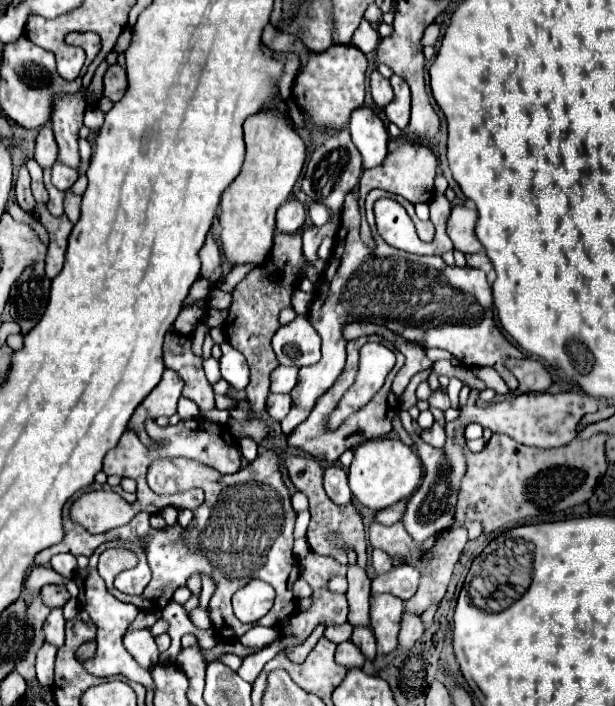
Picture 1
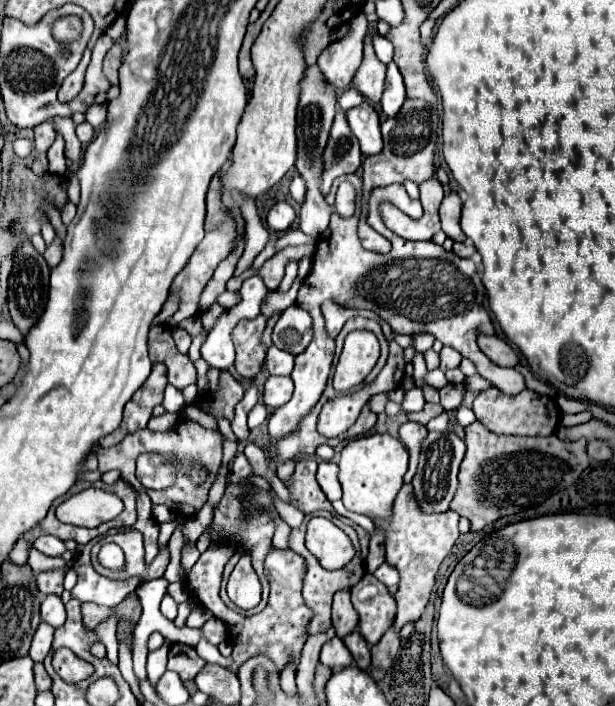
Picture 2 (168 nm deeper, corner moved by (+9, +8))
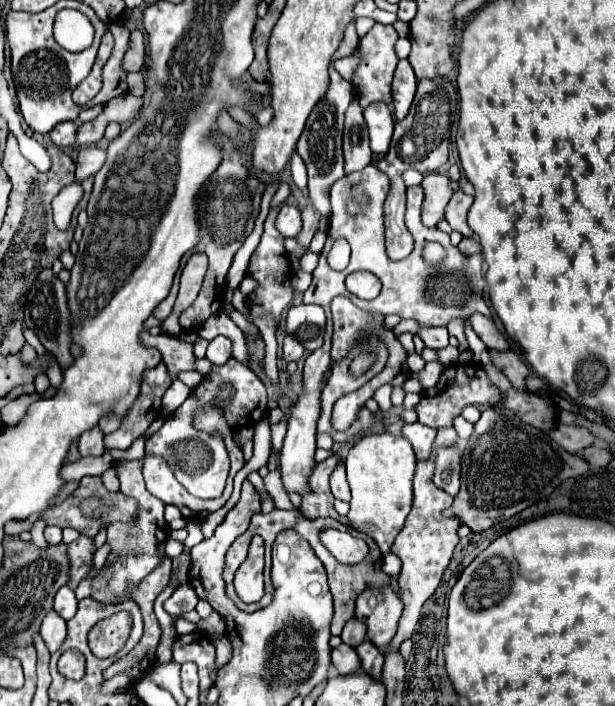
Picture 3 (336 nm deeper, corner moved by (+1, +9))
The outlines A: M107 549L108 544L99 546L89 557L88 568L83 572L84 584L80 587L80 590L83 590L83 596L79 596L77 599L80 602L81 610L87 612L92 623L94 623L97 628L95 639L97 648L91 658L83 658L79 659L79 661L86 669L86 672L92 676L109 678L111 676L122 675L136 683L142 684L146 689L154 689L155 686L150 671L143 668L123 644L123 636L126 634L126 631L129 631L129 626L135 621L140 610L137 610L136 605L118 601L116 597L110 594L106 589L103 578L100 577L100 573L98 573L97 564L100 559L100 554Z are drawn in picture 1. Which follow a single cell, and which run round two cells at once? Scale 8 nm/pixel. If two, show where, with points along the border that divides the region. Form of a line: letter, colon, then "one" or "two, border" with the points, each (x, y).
A: one

